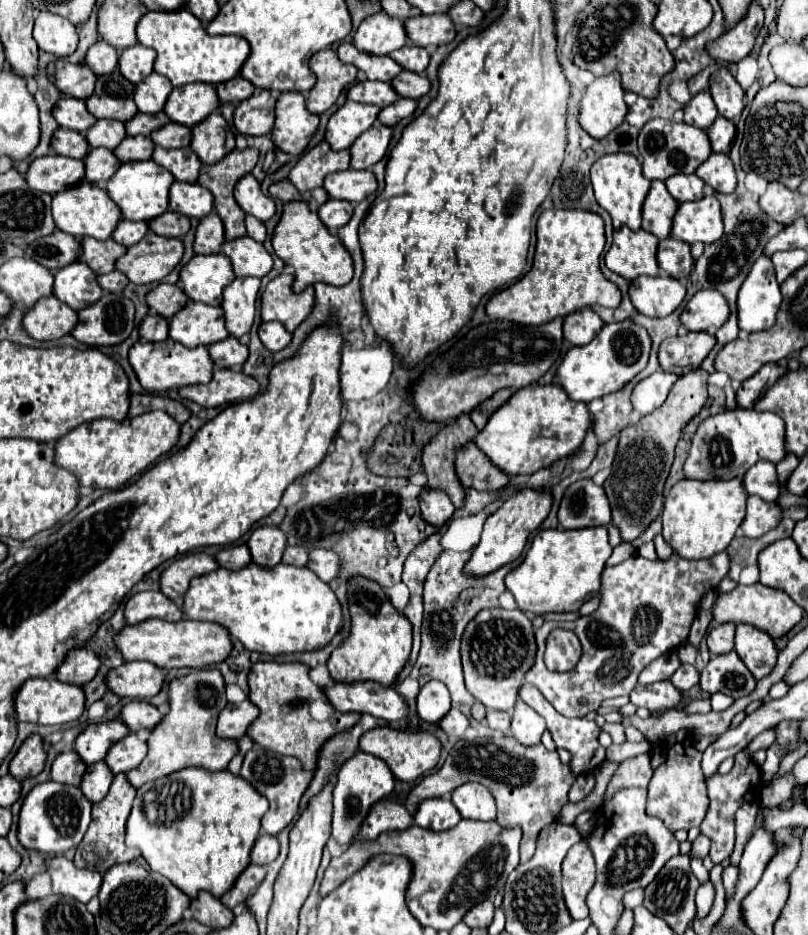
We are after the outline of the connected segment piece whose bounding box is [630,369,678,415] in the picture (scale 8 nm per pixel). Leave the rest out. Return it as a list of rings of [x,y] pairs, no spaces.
[[[658,369],[650,377],[642,379],[630,395],[630,403],[632,403],[634,411],[638,411],[640,415],[648,415],[654,409],[658,409],[666,401],[668,391],[676,383],[676,379],[678,379],[678,375],[664,373],[662,369]]]

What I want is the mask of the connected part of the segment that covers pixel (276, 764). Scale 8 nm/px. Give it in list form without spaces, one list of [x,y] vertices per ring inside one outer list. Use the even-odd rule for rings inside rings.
[[[254,747],[244,757],[240,777],[244,777],[248,783],[252,783],[270,801],[270,809],[262,817],[262,829],[268,835],[278,835],[286,825],[290,825],[290,821],[298,813],[298,803],[312,779],[312,771],[302,769],[300,761],[294,757],[284,757],[280,753],[266,751],[262,747]]]

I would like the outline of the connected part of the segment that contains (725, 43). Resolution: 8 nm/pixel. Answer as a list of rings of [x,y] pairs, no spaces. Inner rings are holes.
[[[754,1],[750,3],[748,13],[732,29],[726,29],[714,41],[714,47],[710,47],[710,55],[714,55],[714,59],[724,59],[728,63],[742,61],[752,51],[756,37],[762,29],[762,23],[764,23],[764,11]]]

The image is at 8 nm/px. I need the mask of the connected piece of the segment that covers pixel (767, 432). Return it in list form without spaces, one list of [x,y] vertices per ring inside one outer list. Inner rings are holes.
[[[732,409],[704,419],[692,439],[688,459],[684,463],[684,475],[688,479],[734,479],[746,475],[746,471],[760,459],[780,463],[786,455],[784,447],[784,423],[774,413],[758,413],[754,409]]]

